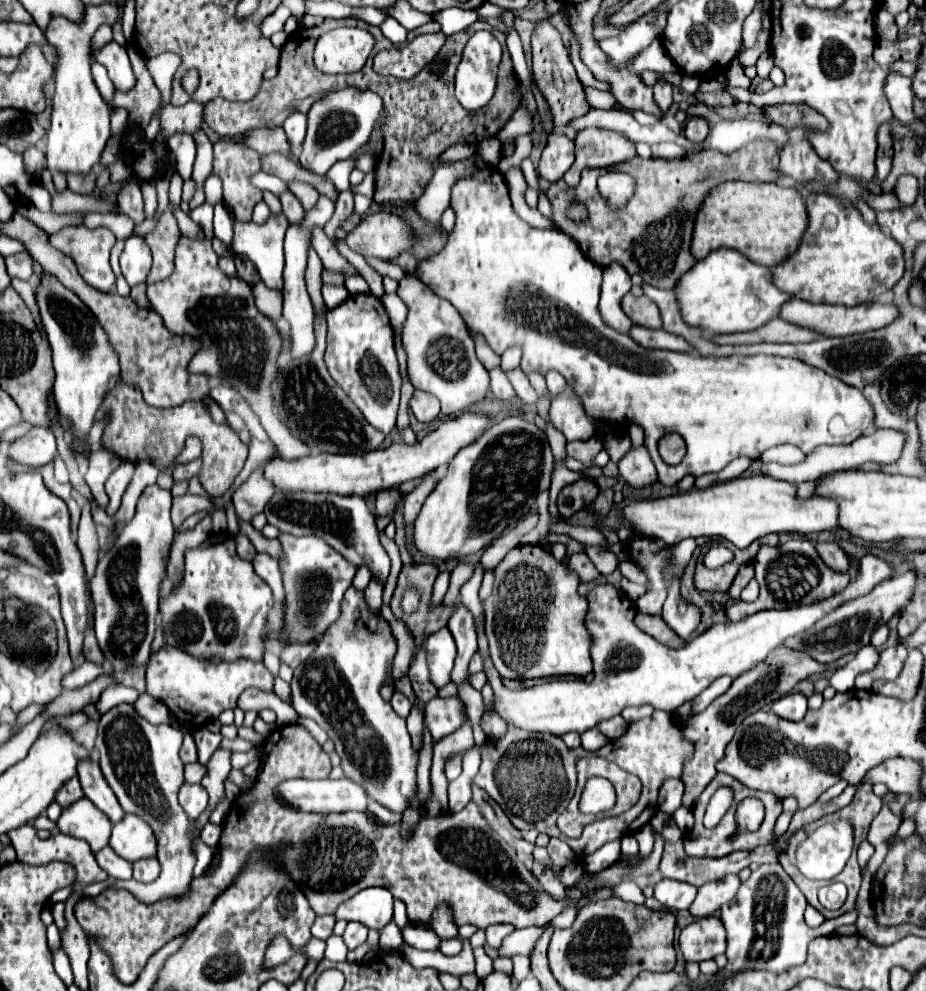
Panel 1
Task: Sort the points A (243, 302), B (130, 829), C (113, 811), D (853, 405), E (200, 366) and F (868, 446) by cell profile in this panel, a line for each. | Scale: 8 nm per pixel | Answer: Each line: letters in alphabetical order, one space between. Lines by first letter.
A E
B
C
D
F

